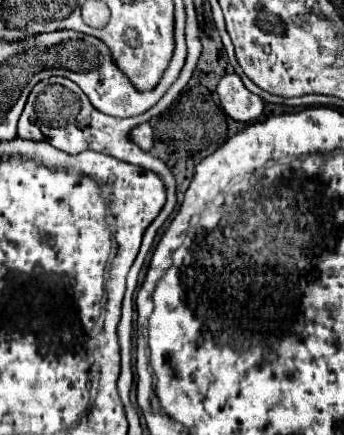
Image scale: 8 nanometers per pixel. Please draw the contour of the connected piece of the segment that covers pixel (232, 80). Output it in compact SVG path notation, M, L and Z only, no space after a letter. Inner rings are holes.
M237 73L225 75L217 85L217 93L219 93L223 111L233 121L241 121L241 123L255 121L263 113L263 107L265 107L263 99L247 91Z

